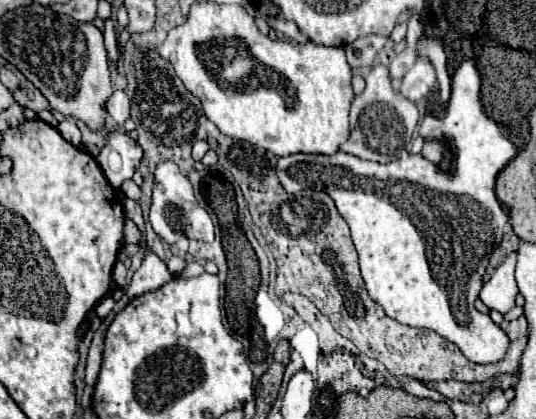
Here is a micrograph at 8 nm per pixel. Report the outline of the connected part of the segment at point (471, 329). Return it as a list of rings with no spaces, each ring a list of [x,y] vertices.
[[[466,60],[458,71],[454,73],[452,77],[452,97],[448,101],[448,107],[444,111],[444,117],[438,119],[431,113],[427,113],[418,129],[418,135],[424,139],[437,139],[450,141],[450,145],[454,147],[456,155],[454,155],[454,171],[452,173],[444,173],[438,165],[422,159],[422,155],[406,155],[406,157],[400,157],[396,161],[390,161],[390,163],[374,163],[374,161],[364,161],[364,159],[358,159],[354,155],[346,155],[342,151],[336,151],[334,155],[304,155],[304,153],[298,153],[298,155],[288,155],[288,157],[280,157],[278,159],[278,179],[282,183],[282,187],[288,191],[288,193],[298,193],[302,189],[316,189],[316,191],[326,191],[340,215],[344,217],[344,221],[350,225],[350,231],[352,231],[352,241],[354,241],[354,247],[360,255],[360,271],[362,271],[362,279],[364,279],[364,287],[370,295],[372,301],[376,301],[384,313],[392,319],[396,319],[398,323],[402,325],[408,325],[408,327],[424,327],[424,329],[432,329],[436,331],[438,335],[442,335],[446,341],[452,341],[458,345],[458,349],[466,355],[466,359],[470,359],[472,363],[496,363],[500,361],[504,355],[506,355],[506,349],[508,349],[508,335],[488,317],[488,315],[482,315],[480,311],[476,311],[474,307],[474,301],[478,299],[478,293],[482,289],[482,277],[484,277],[484,271],[486,271],[486,265],[488,265],[488,257],[490,257],[490,249],[492,245],[498,245],[504,237],[504,231],[508,227],[508,213],[504,213],[502,205],[498,203],[498,197],[494,193],[494,183],[496,183],[496,175],[498,171],[502,171],[502,167],[516,155],[516,147],[508,141],[494,119],[490,119],[486,113],[484,113],[481,99],[480,99],[480,86],[481,78],[478,72],[476,62],[474,60]]]

